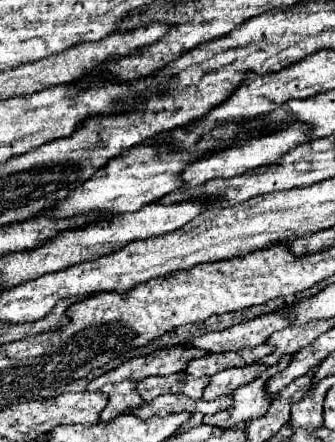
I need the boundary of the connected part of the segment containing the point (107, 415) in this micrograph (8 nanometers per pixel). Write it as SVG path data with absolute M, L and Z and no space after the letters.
M124 381L124 383L114 383L114 385L104 385L102 391L108 393L108 405L100 413L100 421L112 421L114 417L126 413L130 407L142 405L142 397L136 389L136 381Z

